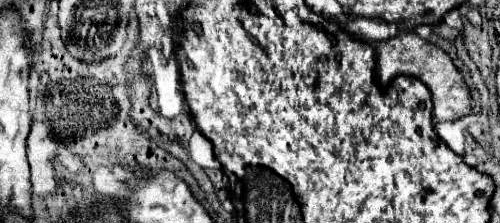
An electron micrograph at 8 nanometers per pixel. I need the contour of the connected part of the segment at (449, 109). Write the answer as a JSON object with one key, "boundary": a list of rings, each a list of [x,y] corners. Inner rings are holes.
{"boundary":[[[406,32],[406,34],[398,34],[394,38],[388,38],[384,42],[378,42],[374,50],[376,50],[378,78],[380,78],[380,70],[382,70],[380,82],[388,84],[388,82],[392,82],[392,78],[396,78],[396,74],[410,74],[410,76],[416,76],[418,80],[422,80],[432,94],[436,120],[456,120],[470,112],[468,86],[466,86],[462,74],[458,72],[458,68],[452,64],[450,56],[444,50],[440,50],[438,46],[422,40],[414,32]]]}

